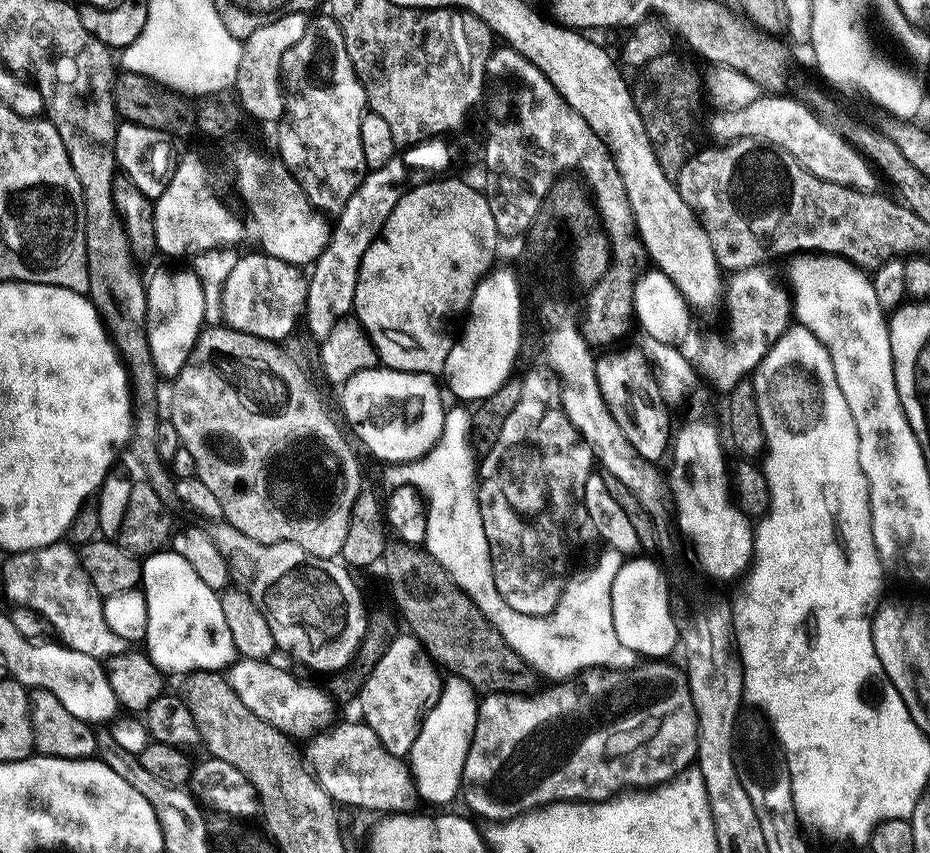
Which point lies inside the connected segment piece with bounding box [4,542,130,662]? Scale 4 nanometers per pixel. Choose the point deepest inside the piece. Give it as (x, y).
(51, 581)

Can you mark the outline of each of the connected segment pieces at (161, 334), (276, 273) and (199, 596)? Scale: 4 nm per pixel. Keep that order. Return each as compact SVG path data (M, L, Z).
M160 268L146 280L146 338L150 338L150 355L154 358L158 374L168 382L175 380L182 366L186 366L186 358L190 358L201 332L206 327L204 287L195 272L184 268Z
M255 250L249 256L237 255L234 262L234 270L230 270L226 282L222 286L220 295L219 315L224 315L223 323L227 327L238 330L242 334L257 336L263 340L284 342L284 339L296 328L296 319L301 319L307 300L308 280L305 273L297 265L287 264L273 257Z
M161 550L143 557L140 584L146 598L146 634L142 644L160 672L220 672L236 663L238 653L230 638L230 626L226 626L226 618L222 615L220 593L214 592L210 586L206 586L206 582L202 582L202 578L198 578L198 573L190 567L186 558L182 558L182 554Z

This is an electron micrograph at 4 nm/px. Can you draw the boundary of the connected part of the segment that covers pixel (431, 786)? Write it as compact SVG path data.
M450 674L443 679L438 702L425 716L408 755L408 765L421 801L446 804L455 796L457 799L463 785L466 755L477 726L479 701L478 693L464 678Z

